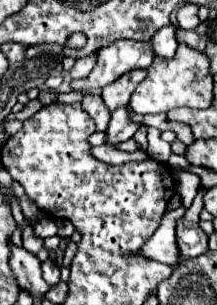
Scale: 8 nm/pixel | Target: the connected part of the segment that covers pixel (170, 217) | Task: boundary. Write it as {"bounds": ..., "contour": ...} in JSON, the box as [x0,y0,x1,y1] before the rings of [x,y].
{"bounds":[141,205,185,265],"contour":[[[179,205],[177,209],[171,209],[163,215],[163,223],[159,229],[153,233],[153,237],[143,245],[141,255],[167,263],[167,265],[177,265],[179,263],[179,249],[177,249],[177,237],[175,237],[175,225],[179,217],[185,215],[185,207]]]}

